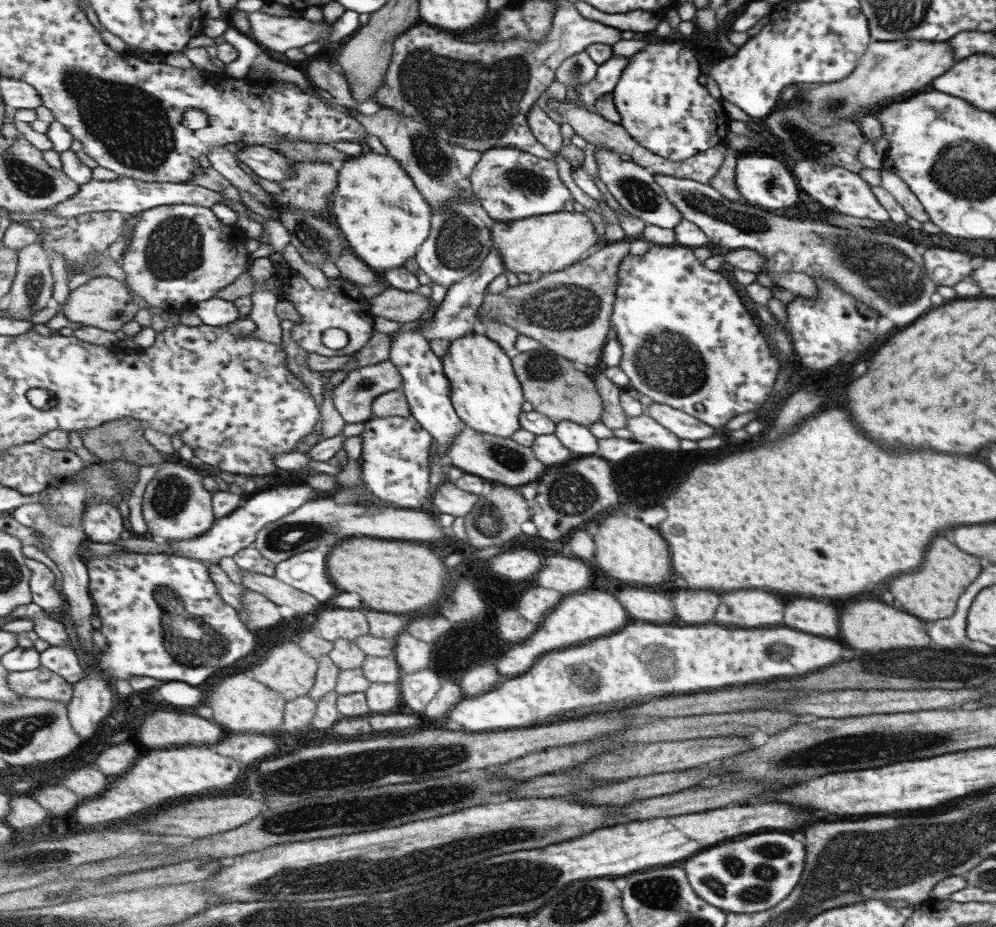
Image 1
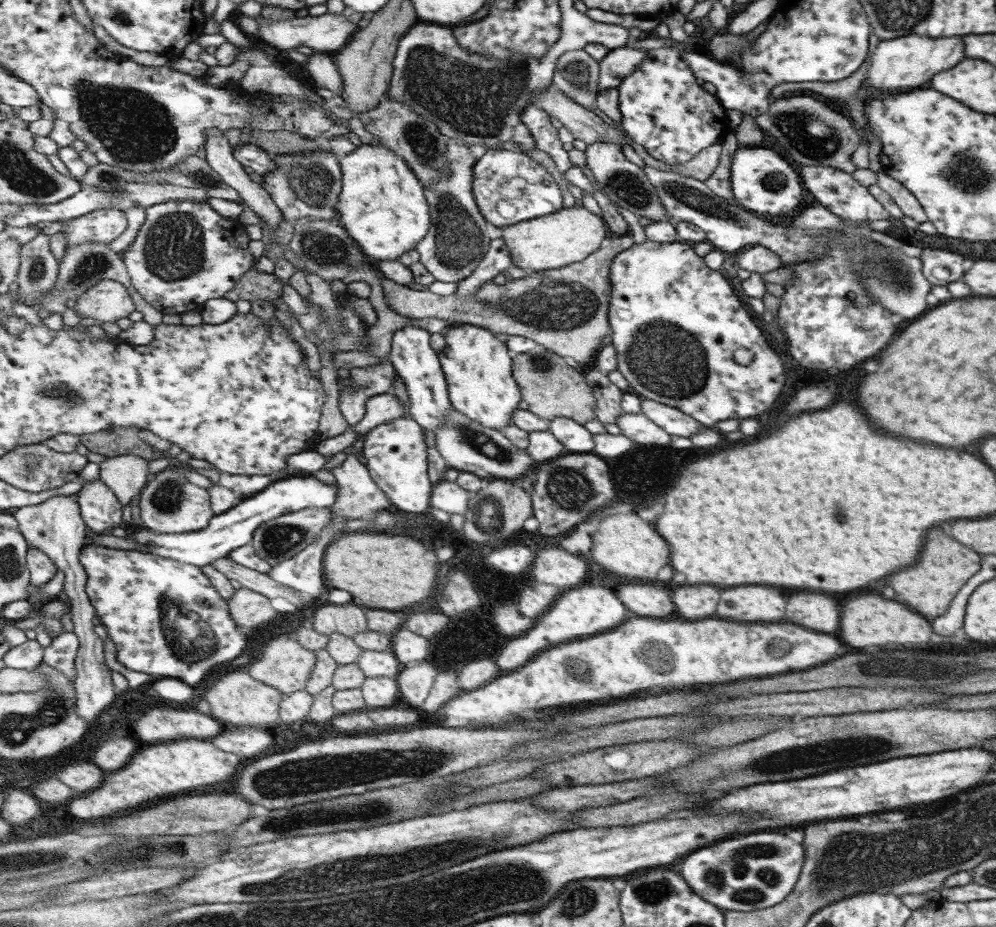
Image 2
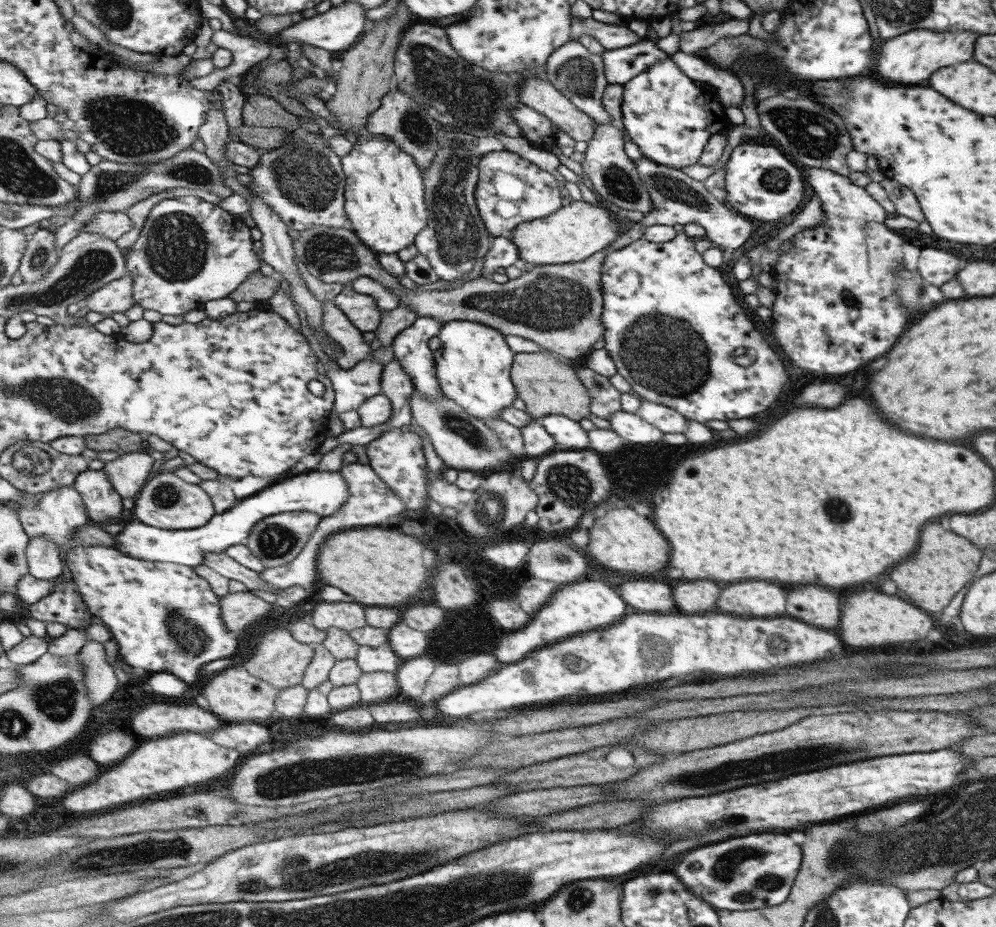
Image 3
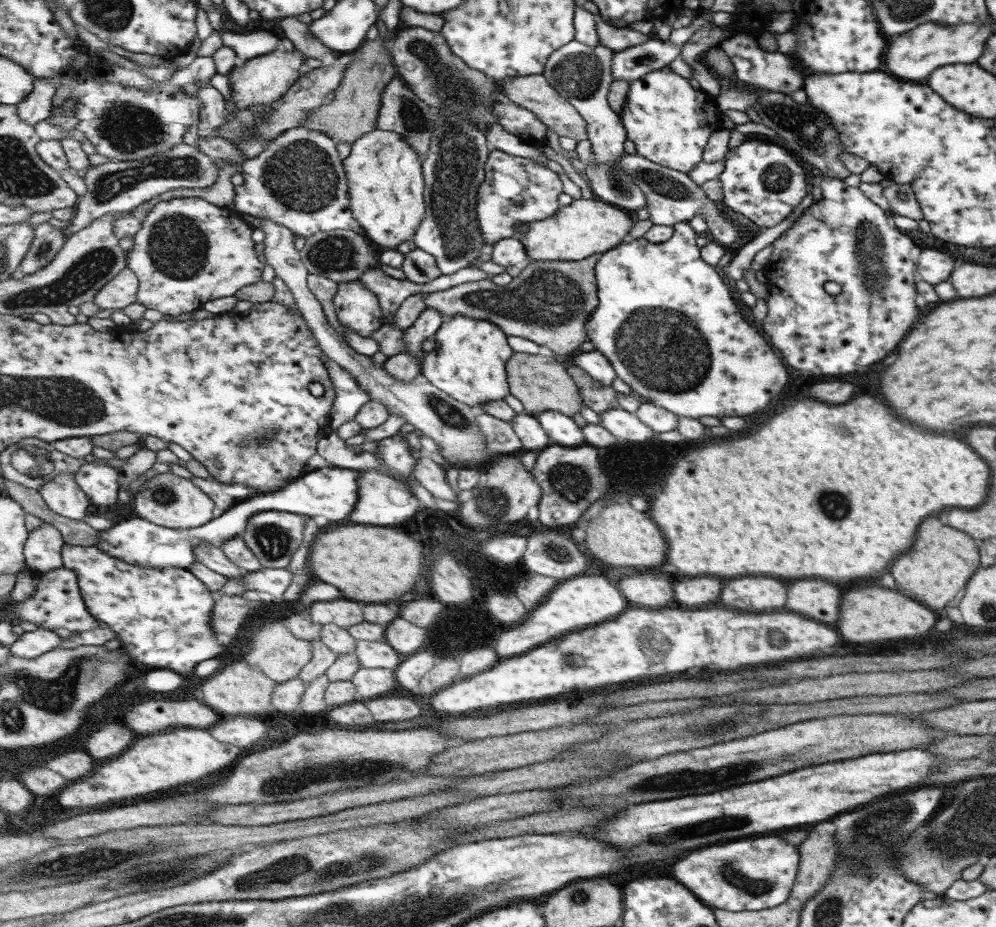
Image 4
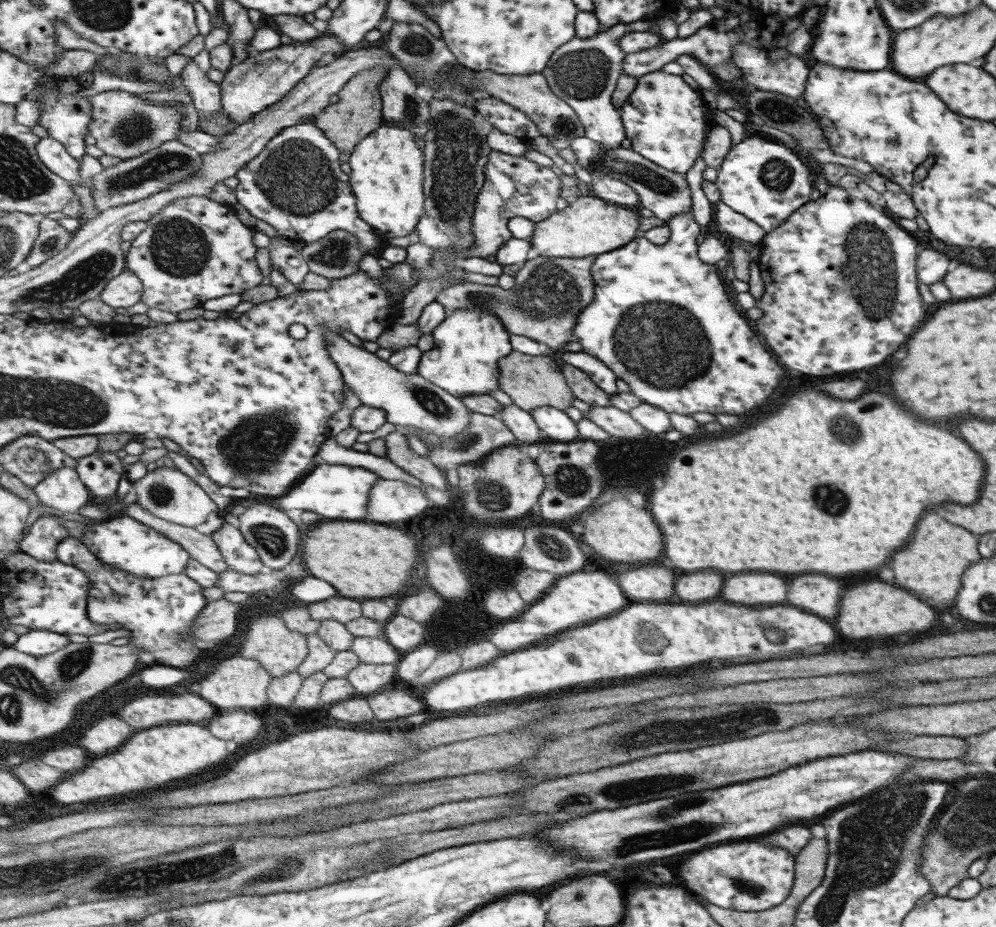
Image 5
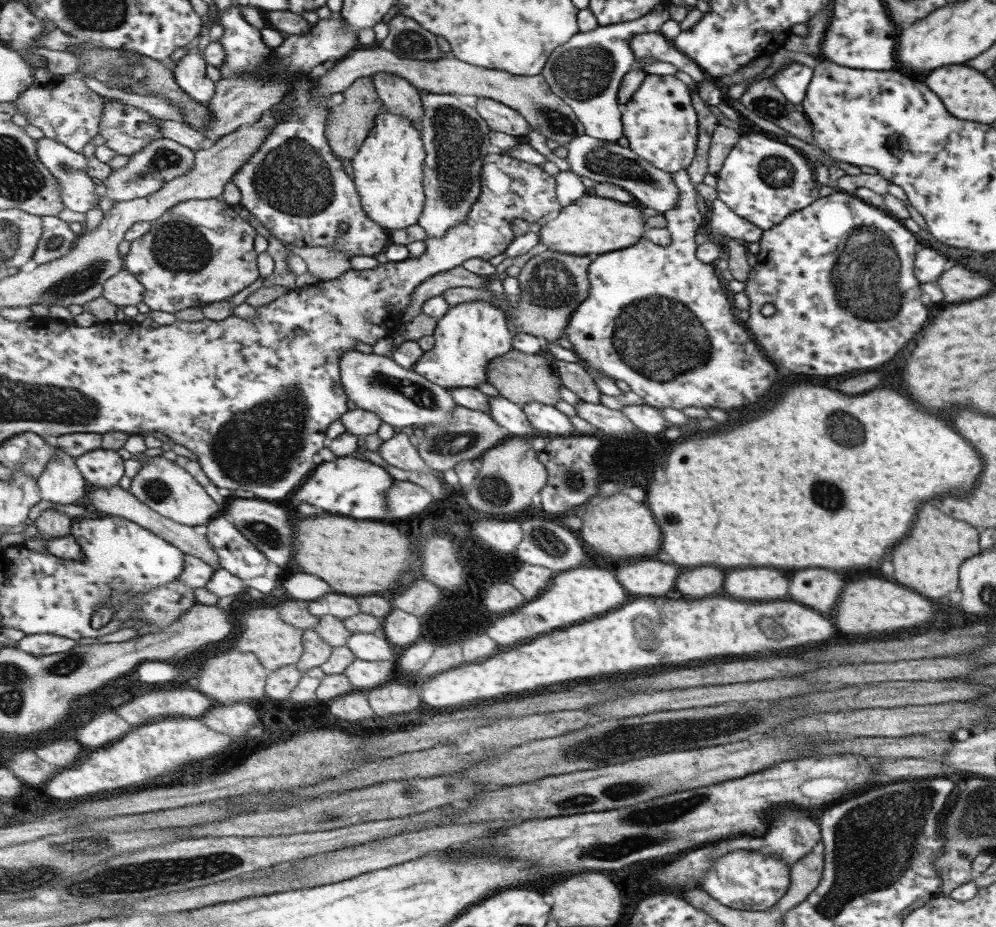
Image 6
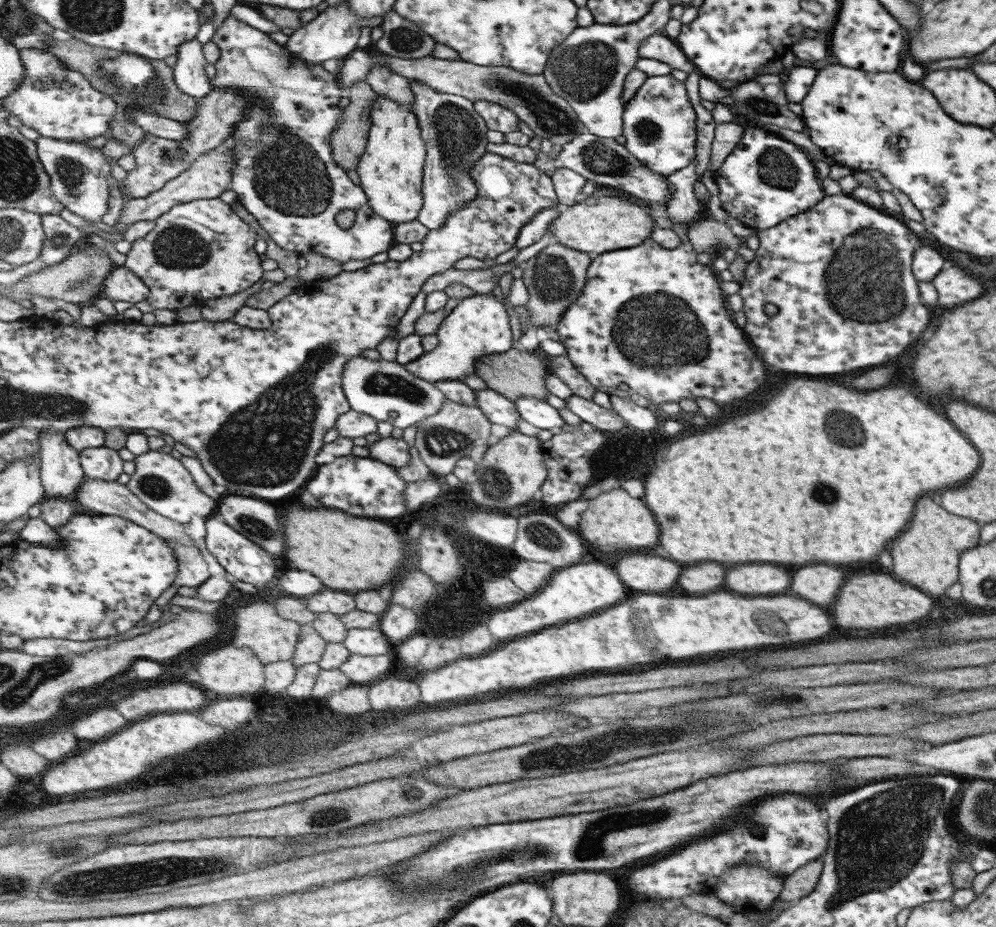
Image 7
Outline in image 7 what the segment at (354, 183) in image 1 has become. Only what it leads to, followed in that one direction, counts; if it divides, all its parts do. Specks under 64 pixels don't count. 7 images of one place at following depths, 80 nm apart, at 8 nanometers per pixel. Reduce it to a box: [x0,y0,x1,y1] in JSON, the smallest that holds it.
[356,96,428,226]

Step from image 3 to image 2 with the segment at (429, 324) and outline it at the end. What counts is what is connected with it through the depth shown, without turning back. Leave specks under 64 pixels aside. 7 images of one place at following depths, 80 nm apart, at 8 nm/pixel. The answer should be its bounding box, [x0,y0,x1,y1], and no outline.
[389,326,452,432]

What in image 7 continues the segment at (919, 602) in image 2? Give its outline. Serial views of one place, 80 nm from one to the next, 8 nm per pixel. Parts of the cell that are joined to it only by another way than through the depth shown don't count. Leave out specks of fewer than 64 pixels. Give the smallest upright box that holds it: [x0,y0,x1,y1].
[891,498,980,596]

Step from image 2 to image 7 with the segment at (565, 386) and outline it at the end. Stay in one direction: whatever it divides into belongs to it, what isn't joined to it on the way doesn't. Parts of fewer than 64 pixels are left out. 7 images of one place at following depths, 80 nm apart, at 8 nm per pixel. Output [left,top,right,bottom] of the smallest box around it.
[476,348,549,400]

